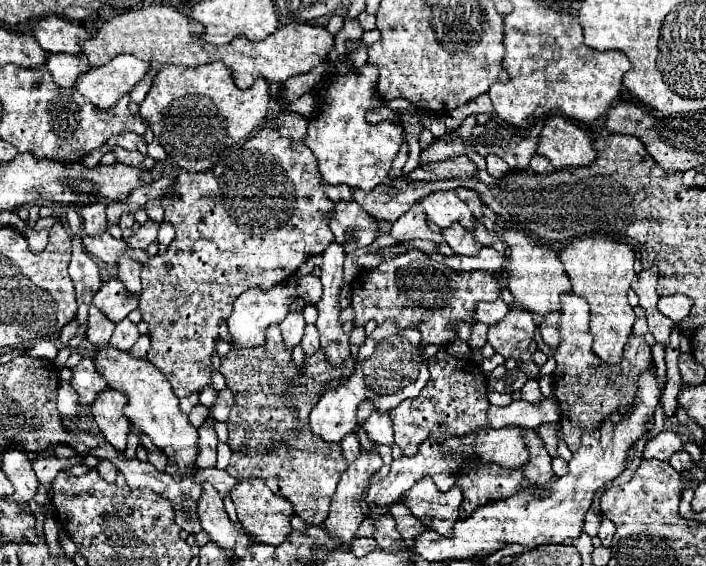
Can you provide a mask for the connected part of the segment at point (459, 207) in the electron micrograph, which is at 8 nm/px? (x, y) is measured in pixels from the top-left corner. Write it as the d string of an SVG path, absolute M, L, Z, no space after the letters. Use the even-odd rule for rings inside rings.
M433 192L425 196L419 204L423 206L427 218L439 228L449 228L453 222L459 222L463 228L475 230L473 214L455 192Z

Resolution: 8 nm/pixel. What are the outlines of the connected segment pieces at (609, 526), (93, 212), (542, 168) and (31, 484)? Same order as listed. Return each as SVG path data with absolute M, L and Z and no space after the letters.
M603 516L601 526L599 526L599 538L601 538L601 544L609 548L609 546L611 546L611 538L613 538L613 534L615 534L615 526L613 526L613 522L611 522L609 518Z
M97 202L91 206L81 208L83 218L83 230L87 236L97 236L107 230L107 218L105 218L105 204Z
M535 154L535 156L531 158L531 168L533 168L535 172L539 172L539 174L553 174L553 172L555 172L555 168L551 166L551 162L549 162L545 156L541 156L541 154Z
M7 450L1 458L1 468L15 486L15 498L23 504L33 500L39 482L31 468L31 460L23 454L23 450Z

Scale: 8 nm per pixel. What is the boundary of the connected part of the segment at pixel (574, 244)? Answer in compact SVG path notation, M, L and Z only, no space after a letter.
M603 236L574 238L559 254L559 260L565 264L573 292L583 296L591 306L591 336L593 352L607 364L617 364L623 358L623 346L633 330L635 312L627 302L627 292L635 280L635 252L625 242L605 240Z

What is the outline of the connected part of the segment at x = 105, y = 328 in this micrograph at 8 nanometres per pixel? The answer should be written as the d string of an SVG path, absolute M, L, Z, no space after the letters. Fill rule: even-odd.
M89 306L89 320L87 320L87 338L95 344L95 346L103 346L111 340L115 324L109 322L109 318L101 316L101 312L97 312L95 306Z

